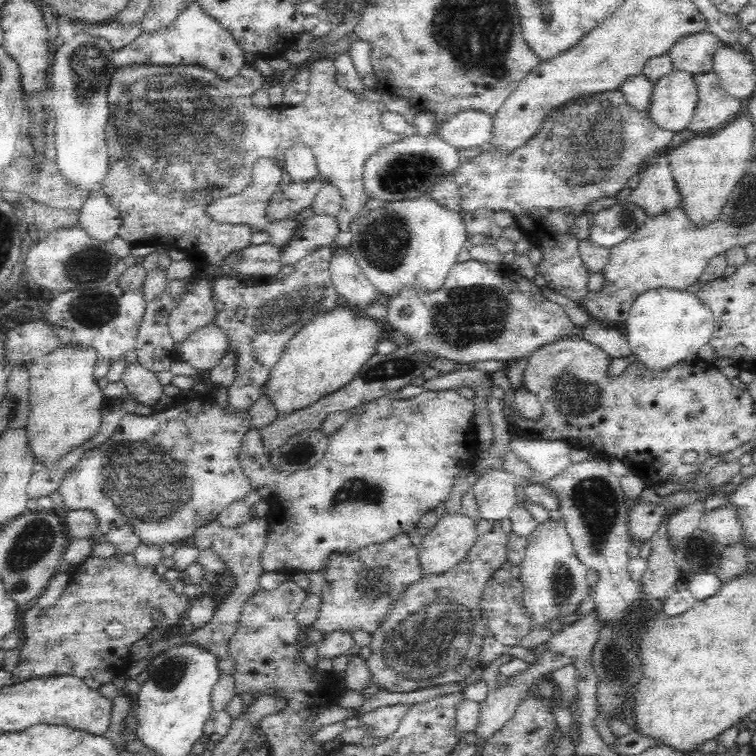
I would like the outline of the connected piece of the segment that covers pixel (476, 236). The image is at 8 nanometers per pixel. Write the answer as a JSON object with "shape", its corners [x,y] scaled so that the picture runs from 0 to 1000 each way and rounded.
{"shape":[[[632,275],[612,280],[618,315],[630,323],[655,324],[663,312],[664,300],[655,292],[655,280],[648,275]]]}

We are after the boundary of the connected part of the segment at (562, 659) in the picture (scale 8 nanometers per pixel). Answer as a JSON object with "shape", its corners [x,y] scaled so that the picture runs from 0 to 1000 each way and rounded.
{"shape":[[[722,865],[720,868],[712,868],[710,877],[698,881],[698,886],[693,886],[693,892],[688,894],[680,894],[679,899],[667,903],[667,907],[661,907],[651,919],[646,918],[644,923],[638,929],[634,929],[634,940],[631,944],[631,954],[628,955],[627,967],[627,984],[636,992],[639,987],[646,981],[655,968],[659,968],[667,956],[676,948],[681,929],[685,921],[690,921],[693,915],[709,909],[709,902],[722,890],[735,886],[746,880],[759,880],[759,870],[751,866],[735,866]]]}

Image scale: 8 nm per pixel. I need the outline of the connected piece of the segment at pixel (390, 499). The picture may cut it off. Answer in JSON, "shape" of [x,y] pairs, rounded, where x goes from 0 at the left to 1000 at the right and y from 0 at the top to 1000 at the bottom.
{"shape":[[[562,516],[552,524],[544,526],[525,526],[521,522],[513,525],[503,525],[493,532],[474,537],[460,545],[460,553],[451,566],[447,566],[437,578],[433,579],[434,590],[426,610],[409,622],[392,624],[392,627],[378,627],[373,622],[360,622],[356,606],[349,604],[347,591],[344,591],[344,578],[341,569],[336,565],[320,577],[317,585],[317,598],[312,603],[315,618],[320,620],[320,626],[325,630],[331,640],[340,644],[365,643],[365,652],[360,652],[353,660],[356,667],[356,679],[352,681],[357,689],[357,716],[353,728],[345,737],[347,750],[352,757],[364,755],[373,757],[378,751],[384,754],[397,754],[398,757],[423,755],[429,751],[434,738],[438,738],[440,731],[456,733],[468,729],[472,725],[495,718],[508,718],[513,714],[525,712],[529,706],[540,706],[552,698],[556,687],[561,680],[577,675],[579,669],[585,669],[591,664],[595,655],[601,652],[603,643],[607,640],[610,628],[615,626],[626,626],[627,616],[635,606],[634,593],[627,586],[624,553],[627,552],[627,532],[626,528],[616,528],[603,520],[603,516],[583,516],[569,517]]]}

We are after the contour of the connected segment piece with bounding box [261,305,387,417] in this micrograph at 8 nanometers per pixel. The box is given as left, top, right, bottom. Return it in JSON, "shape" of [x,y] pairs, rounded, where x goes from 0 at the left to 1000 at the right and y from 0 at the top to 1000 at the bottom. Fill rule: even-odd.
{"shape":[[[456,403],[444,407],[442,413],[437,413],[434,418],[418,418],[410,429],[405,429],[378,458],[378,463],[368,475],[368,479],[357,487],[351,507],[345,513],[345,522],[352,524],[352,532],[360,537],[362,545],[368,545],[368,550],[385,550],[394,545],[401,545],[417,537],[431,526],[434,521],[442,521],[454,511],[458,511],[474,495],[478,484],[495,470],[495,456],[500,448],[505,447],[505,442],[511,443],[511,437],[505,435],[496,423],[489,421],[479,421],[468,418]]]}

